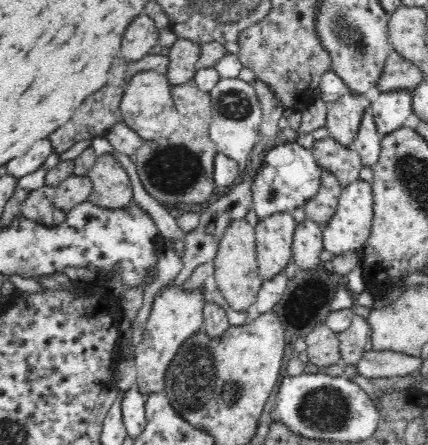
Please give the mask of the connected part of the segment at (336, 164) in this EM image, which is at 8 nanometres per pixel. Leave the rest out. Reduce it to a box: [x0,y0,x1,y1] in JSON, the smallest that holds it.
[311,136,363,189]

